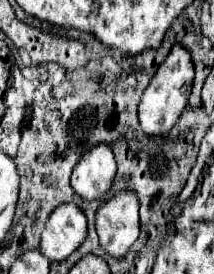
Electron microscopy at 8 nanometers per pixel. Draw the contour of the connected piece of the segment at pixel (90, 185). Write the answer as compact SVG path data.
M105 142L97 144L79 158L79 164L71 174L71 186L85 200L101 198L109 190L115 170L117 166L111 146Z

